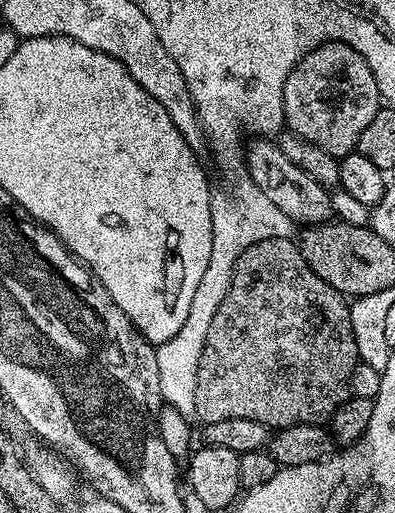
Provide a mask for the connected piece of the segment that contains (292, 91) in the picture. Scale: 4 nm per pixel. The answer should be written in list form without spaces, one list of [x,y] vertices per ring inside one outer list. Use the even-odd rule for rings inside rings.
[[[321,44],[312,49],[284,82],[285,127],[339,158],[357,149],[364,126],[372,122],[379,107],[376,78],[368,62],[347,44]]]

